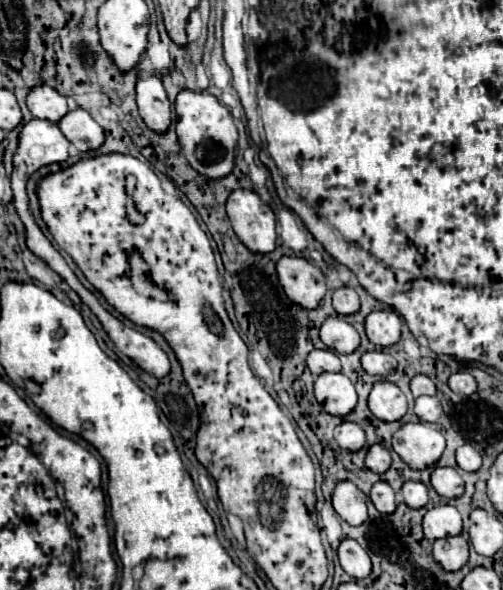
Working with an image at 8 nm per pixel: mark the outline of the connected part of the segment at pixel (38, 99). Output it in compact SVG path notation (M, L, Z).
M37 84L27 94L27 108L35 118L45 118L57 122L67 114L67 100L49 84Z

